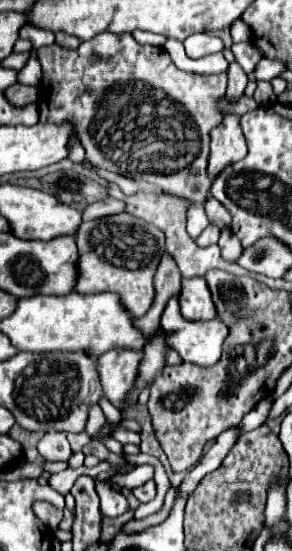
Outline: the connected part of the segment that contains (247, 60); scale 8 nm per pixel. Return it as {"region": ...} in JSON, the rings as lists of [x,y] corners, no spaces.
{"region":[[[240,42],[232,46],[232,54],[236,58],[236,62],[242,66],[242,70],[246,74],[254,72],[256,64],[262,60],[262,52],[254,46],[254,42]]]}

